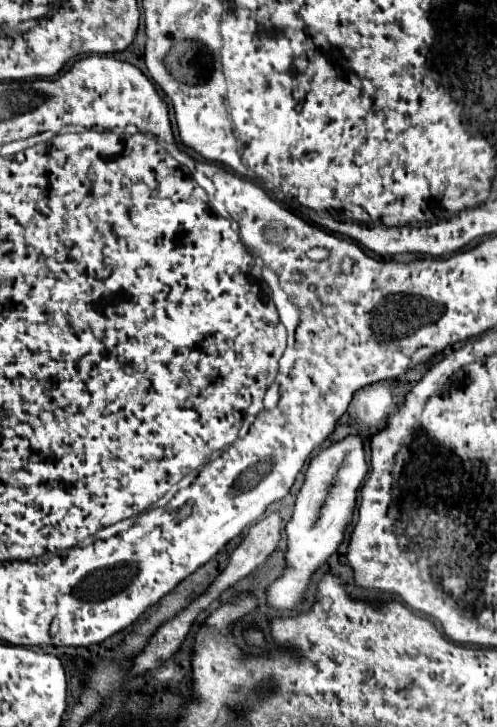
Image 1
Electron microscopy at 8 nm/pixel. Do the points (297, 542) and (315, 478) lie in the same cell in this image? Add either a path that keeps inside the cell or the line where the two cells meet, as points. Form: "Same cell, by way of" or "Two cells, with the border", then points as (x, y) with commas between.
Same cell, by way of (309, 512)

